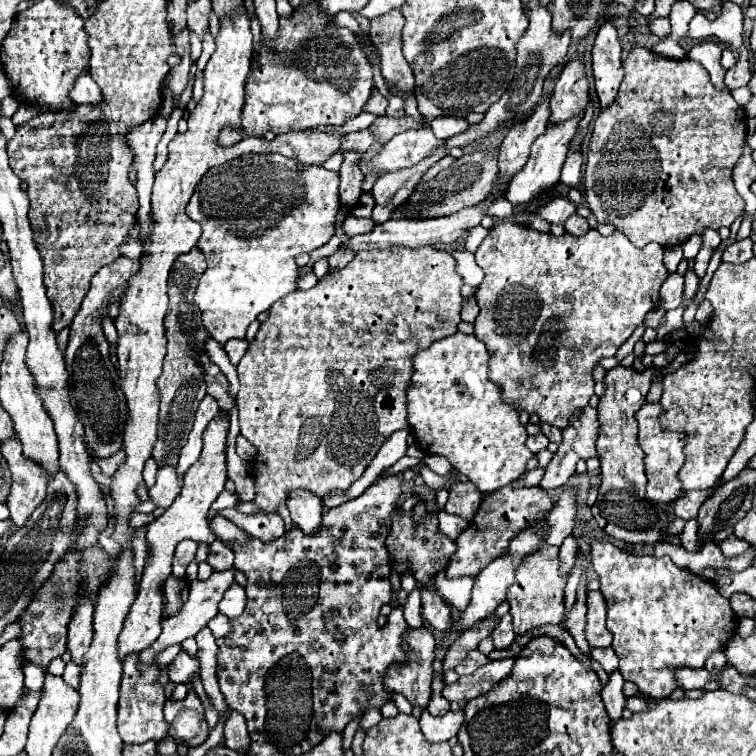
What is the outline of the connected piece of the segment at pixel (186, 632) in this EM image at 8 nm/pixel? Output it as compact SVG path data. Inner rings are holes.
M233 570L213 572L211 578L205 580L205 582L193 580L191 586L189 586L189 598L187 598L187 602L183 604L181 612L177 612L177 614L171 616L171 618L163 618L163 624L161 624L161 626L163 626L163 632L161 632L159 640L155 640L155 644L153 644L151 648L147 648L147 652L139 654L139 660L151 664L151 662L153 662L153 656L155 656L157 652L161 652L163 648L167 648L167 646L171 646L171 644L181 644L183 640L195 636L201 628L205 628L207 622L217 614L217 606L219 606L219 602L221 602L221 598L223 598L223 592L225 592L231 584L233 584Z

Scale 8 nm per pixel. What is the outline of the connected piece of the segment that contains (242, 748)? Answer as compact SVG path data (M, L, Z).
M231 712L229 720L225 722L225 742L227 742L227 748L237 752L247 752L247 748L251 746L245 720L243 716L239 716L239 712Z

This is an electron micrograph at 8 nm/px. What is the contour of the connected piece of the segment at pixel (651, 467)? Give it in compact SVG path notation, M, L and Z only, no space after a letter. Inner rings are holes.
M643 402L643 406L635 412L635 418L639 422L639 436L637 442L645 452L645 474L647 474L647 500L653 504L669 504L677 500L683 492L681 480L677 478L677 472L685 464L685 454L683 448L687 444L687 434L685 432L671 432L663 430L659 416L663 414L661 402Z

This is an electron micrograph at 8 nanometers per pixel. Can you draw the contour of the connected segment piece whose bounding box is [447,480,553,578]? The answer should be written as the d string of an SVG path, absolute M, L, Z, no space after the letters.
M511 482L493 494L487 494L471 520L469 528L455 540L457 542L457 554L451 558L451 566L447 566L447 576L451 578L463 578L471 576L477 578L483 566L487 566L499 552L507 550L507 544L513 536L517 536L527 524L543 520L543 516L551 508L551 498L541 486L525 486L523 482Z

